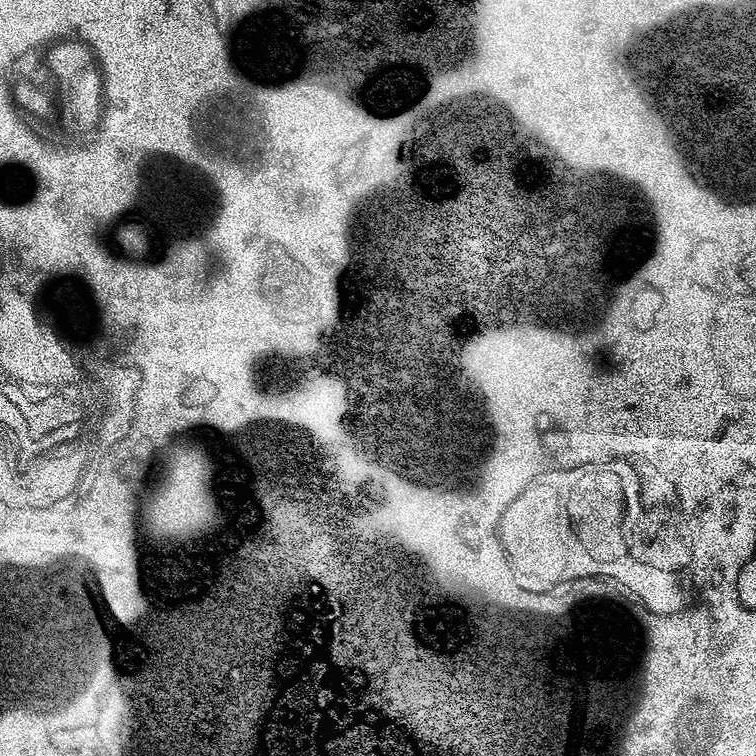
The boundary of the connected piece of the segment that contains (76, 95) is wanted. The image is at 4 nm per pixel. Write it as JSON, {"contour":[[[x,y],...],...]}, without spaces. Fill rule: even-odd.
{"contour":[[[64,38],[53,43],[52,56],[48,56],[48,68],[52,68],[52,80],[56,84],[44,84],[40,88],[35,82],[15,85],[14,99],[16,104],[28,104],[32,112],[40,112],[40,116],[48,116],[52,112],[52,104],[60,108],[60,116],[72,124],[72,128],[88,128],[92,120],[96,120],[96,72],[100,65],[96,63],[95,55],[86,44],[76,38]]]}

